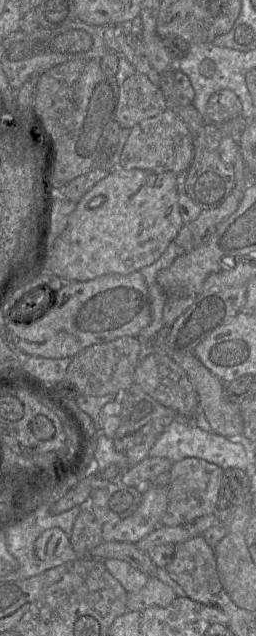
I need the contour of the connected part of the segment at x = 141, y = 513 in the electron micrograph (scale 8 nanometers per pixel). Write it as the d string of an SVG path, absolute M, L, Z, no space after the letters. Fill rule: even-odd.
M144 486L142 501L129 517L102 525L104 542L137 543L161 525L168 504L168 486Z

